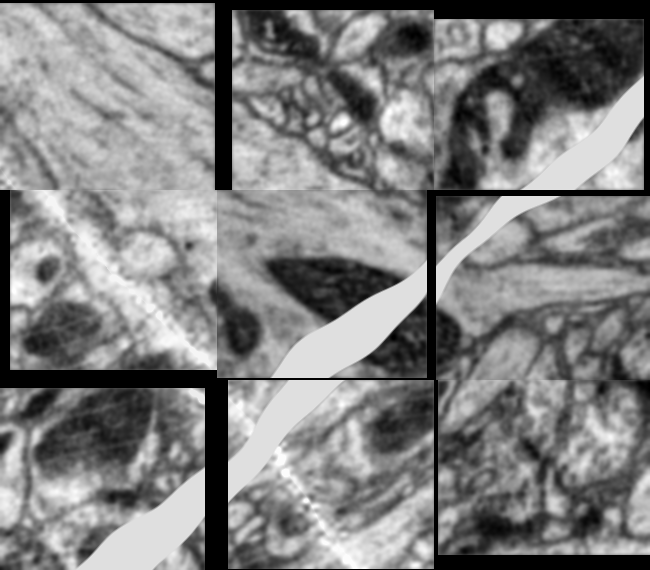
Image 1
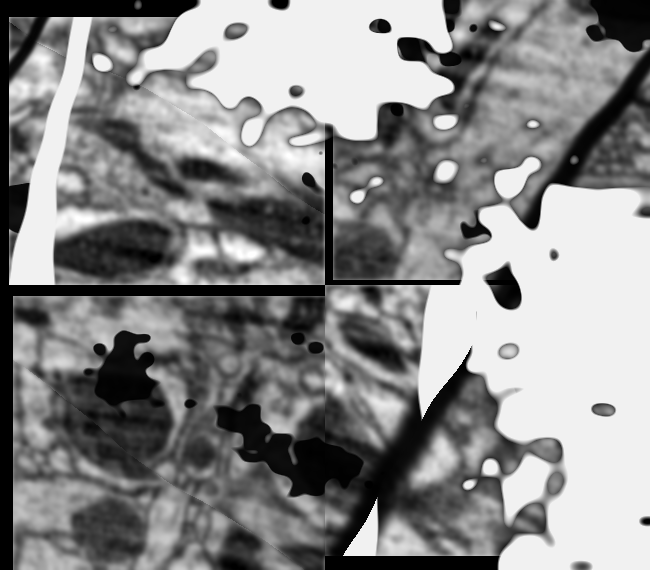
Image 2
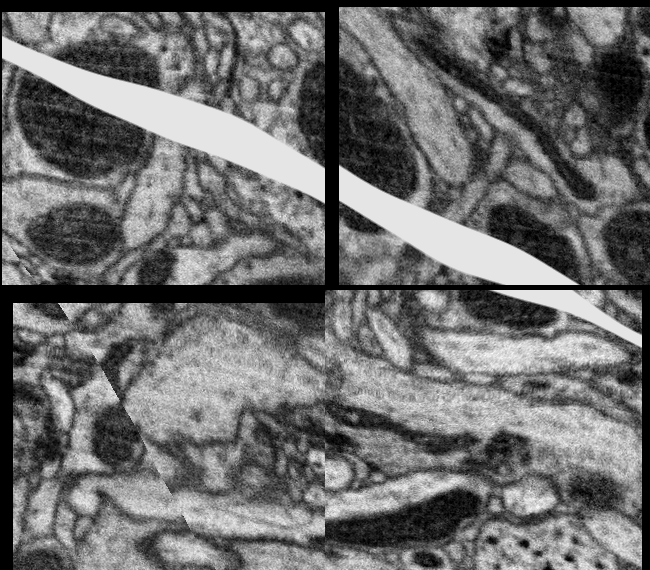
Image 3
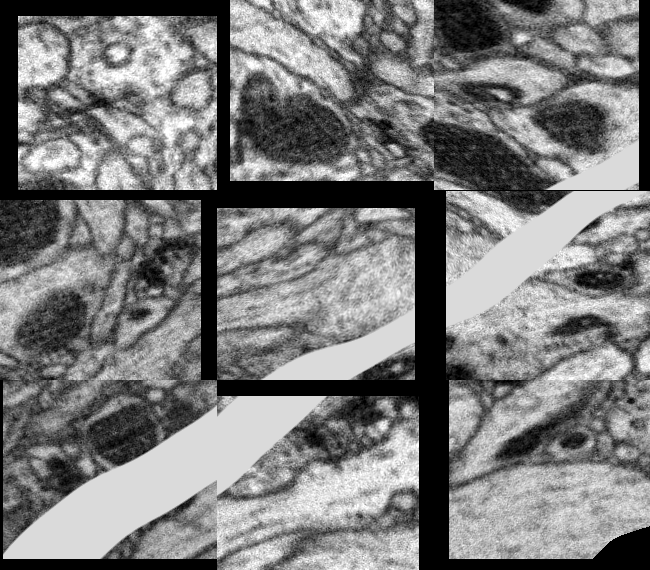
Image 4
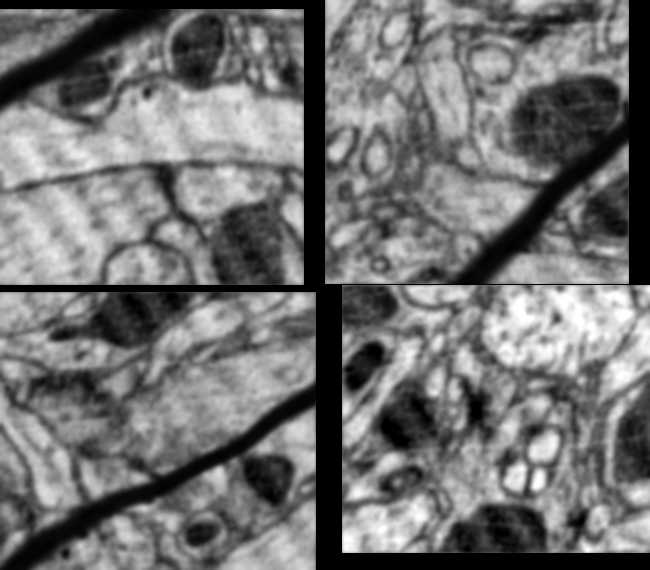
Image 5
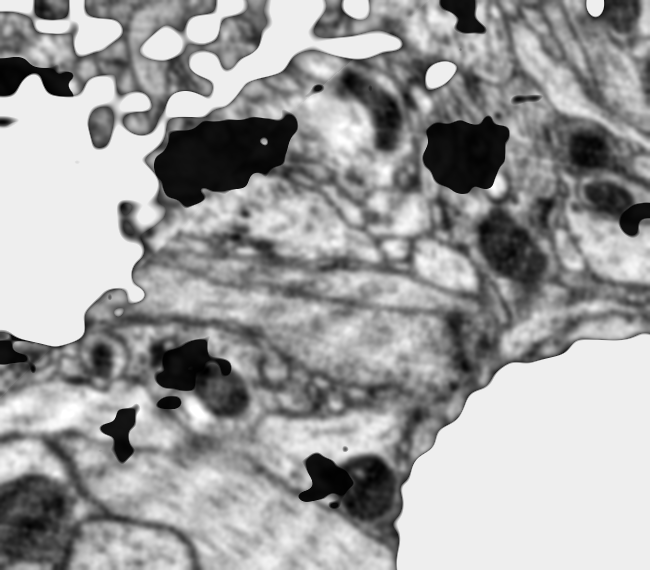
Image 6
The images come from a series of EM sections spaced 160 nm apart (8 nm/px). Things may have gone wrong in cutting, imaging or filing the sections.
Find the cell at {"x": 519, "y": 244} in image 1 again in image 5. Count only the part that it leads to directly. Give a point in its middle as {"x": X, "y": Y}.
{"x": 258, "y": 298}

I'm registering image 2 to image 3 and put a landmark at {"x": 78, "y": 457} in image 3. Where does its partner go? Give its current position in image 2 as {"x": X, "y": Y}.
{"x": 412, "y": 128}

